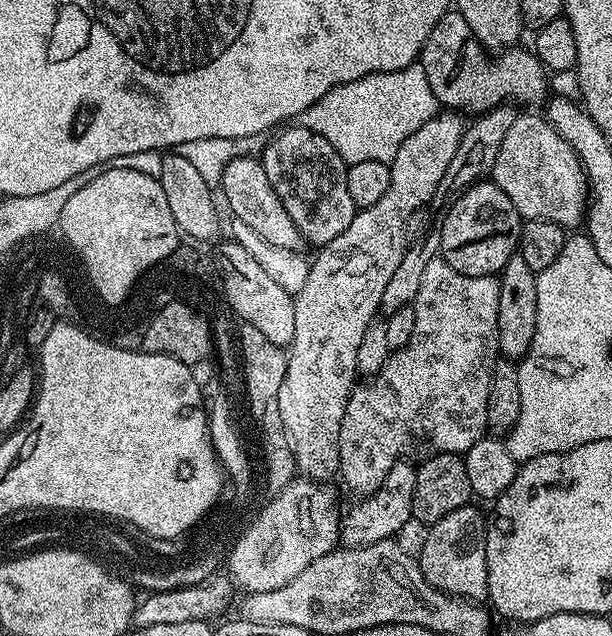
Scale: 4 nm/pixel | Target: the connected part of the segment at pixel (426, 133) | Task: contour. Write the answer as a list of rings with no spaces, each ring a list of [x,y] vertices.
[[[441,111],[437,116],[427,119],[427,123],[423,123],[423,127],[419,127],[419,131],[415,131],[411,135],[407,135],[407,139],[403,139],[403,143],[399,147],[399,151],[395,151],[392,161],[388,162],[391,171],[391,183],[387,186],[387,191],[379,198],[379,203],[371,203],[371,207],[366,209],[358,209],[357,213],[351,219],[351,223],[347,223],[347,231],[343,231],[343,235],[339,235],[339,239],[331,239],[331,243],[320,246],[316,250],[317,258],[309,261],[309,274],[307,275],[307,283],[303,283],[303,287],[296,293],[293,299],[295,307],[295,335],[291,352],[287,357],[287,371],[283,375],[283,387],[279,387],[279,408],[280,418],[283,419],[283,431],[287,435],[287,443],[293,452],[293,458],[297,464],[297,473],[302,478],[311,481],[332,482],[338,476],[341,464],[339,463],[339,427],[343,422],[343,411],[347,411],[347,399],[355,392],[353,380],[358,380],[357,371],[357,352],[359,351],[359,343],[363,343],[363,335],[367,331],[367,327],[378,316],[381,308],[381,300],[383,299],[383,291],[387,287],[387,283],[391,280],[391,275],[395,271],[395,267],[399,267],[399,259],[403,259],[407,248],[407,230],[411,214],[420,209],[426,208],[432,202],[435,195],[435,187],[439,187],[439,179],[443,179],[443,174],[447,171],[447,167],[451,164],[451,158],[455,156],[455,151],[459,147],[459,139],[465,133],[466,122],[456,112]]]

